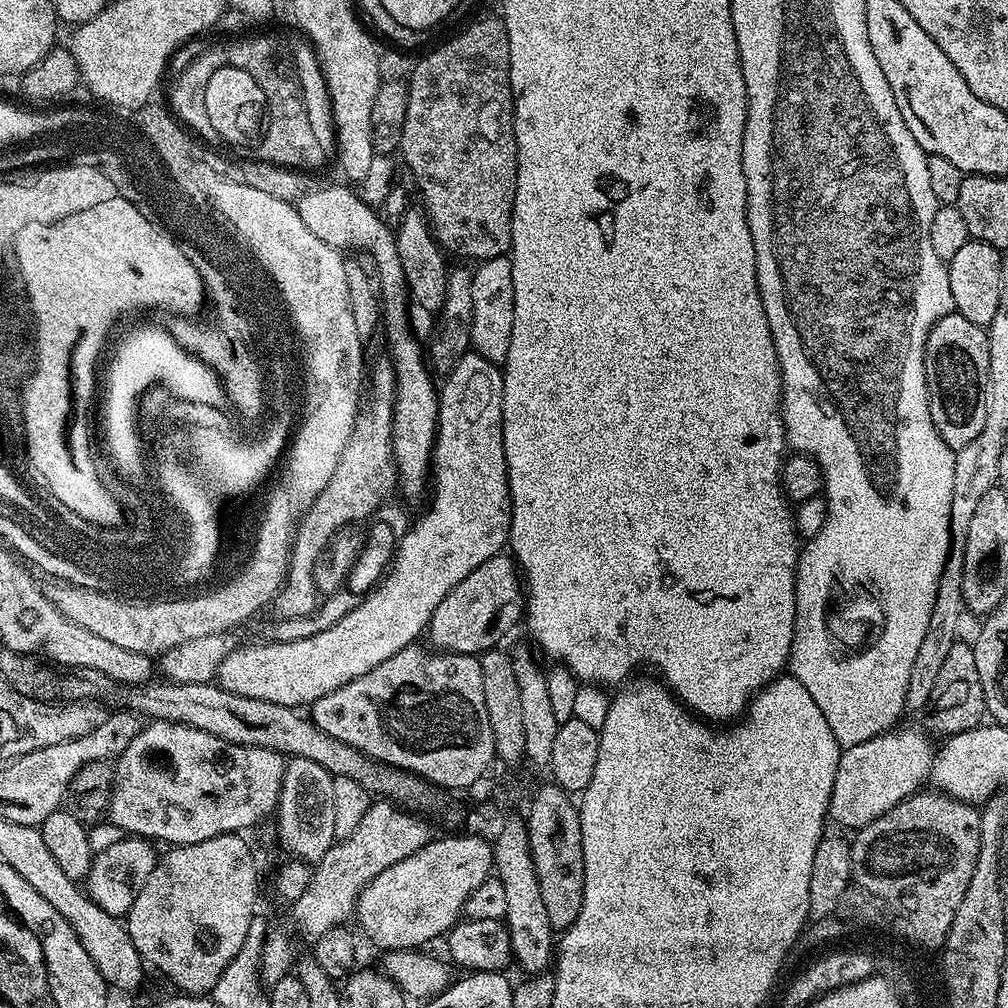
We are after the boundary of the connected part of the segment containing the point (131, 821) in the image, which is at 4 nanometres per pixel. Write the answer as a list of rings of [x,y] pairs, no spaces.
[[[152,720],[145,723],[130,742],[114,764],[114,783],[112,785],[112,798],[108,802],[107,819],[112,819],[112,824],[116,828],[121,828],[121,833],[131,834],[136,838],[143,838],[149,842],[161,840],[164,846],[179,846],[181,844],[193,844],[194,842],[206,842],[206,838],[214,838],[218,834],[230,834],[231,832],[240,834],[243,828],[252,828],[259,820],[270,817],[277,811],[279,802],[280,787],[283,786],[283,776],[286,757],[283,752],[276,752],[272,748],[262,746],[246,746],[245,744],[235,744],[226,742],[206,730],[192,728],[189,724],[171,724],[169,720]]]

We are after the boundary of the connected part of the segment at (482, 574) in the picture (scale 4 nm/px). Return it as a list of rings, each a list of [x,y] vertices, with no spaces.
[[[501,554],[482,562],[478,570],[466,574],[442,602],[438,602],[438,610],[430,618],[426,629],[427,639],[432,639],[431,647],[442,652],[460,652],[463,656],[476,656],[489,649],[495,649],[500,644],[499,640],[515,626],[521,623],[526,612],[526,588],[522,583],[522,573],[513,557]]]

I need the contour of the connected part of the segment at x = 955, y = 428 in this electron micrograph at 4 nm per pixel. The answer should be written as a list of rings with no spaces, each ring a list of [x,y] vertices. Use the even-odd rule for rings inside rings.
[[[956,311],[942,318],[930,330],[924,347],[924,369],[928,387],[930,418],[940,437],[953,450],[965,448],[986,426],[986,394],[990,350],[988,333]]]

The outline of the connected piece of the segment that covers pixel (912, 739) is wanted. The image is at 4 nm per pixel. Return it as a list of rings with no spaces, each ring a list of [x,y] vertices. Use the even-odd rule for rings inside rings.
[[[900,728],[883,732],[881,736],[870,738],[866,742],[858,742],[858,746],[850,746],[840,753],[838,774],[834,774],[834,790],[830,794],[829,817],[837,820],[844,828],[859,830],[874,822],[882,814],[886,814],[894,806],[898,806],[921,787],[920,783],[928,780],[928,771],[932,768],[934,746],[916,728]]]

